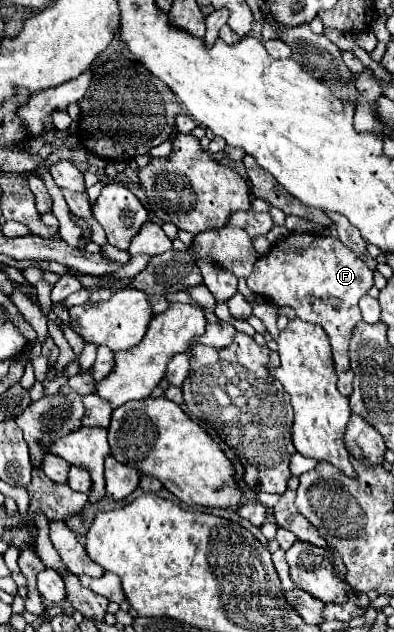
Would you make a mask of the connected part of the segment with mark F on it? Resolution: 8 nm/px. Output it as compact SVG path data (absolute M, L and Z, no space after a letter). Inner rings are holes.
M291 234L271 248L267 256L255 262L253 272L247 278L251 292L269 298L271 304L291 306L297 318L321 324L327 332L333 348L333 362L337 368L337 388L349 396L353 392L353 372L349 366L349 340L357 322L361 322L359 298L373 286L373 272L337 238L313 236L313 234Z

